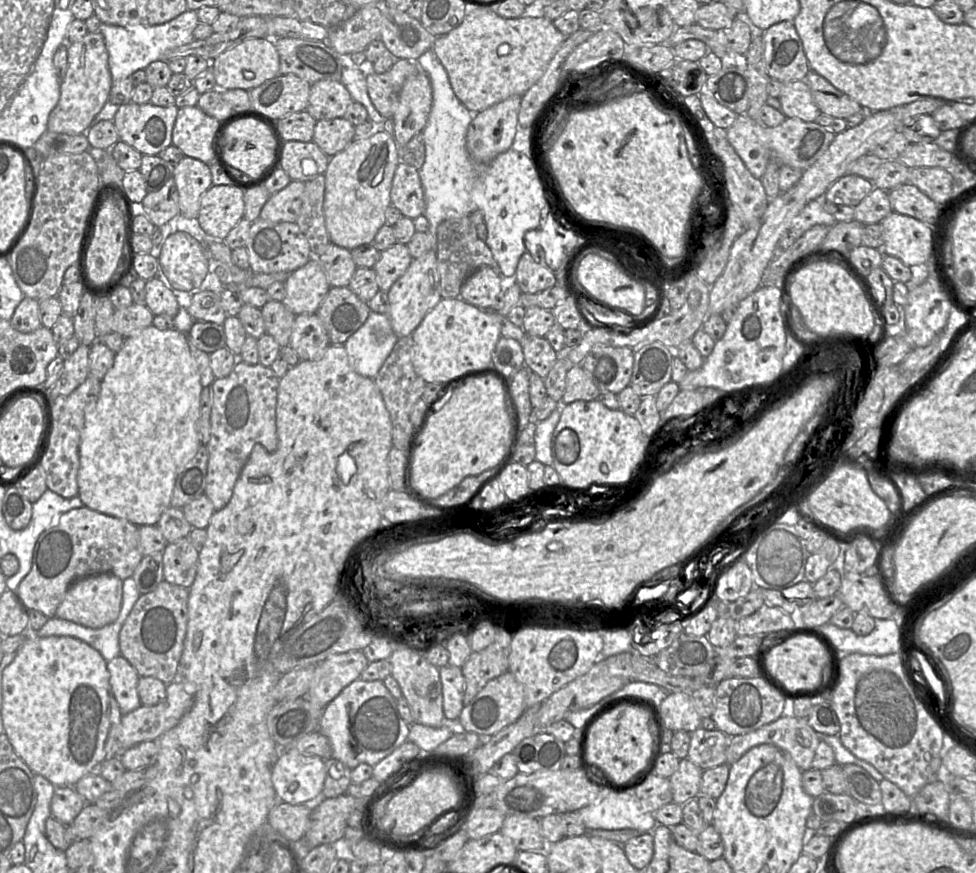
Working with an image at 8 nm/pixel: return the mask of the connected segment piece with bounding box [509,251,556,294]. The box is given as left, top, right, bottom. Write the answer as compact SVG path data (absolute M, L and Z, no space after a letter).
M525 251L520 257L513 280L522 293L537 293L556 285L556 274L547 266L537 263Z

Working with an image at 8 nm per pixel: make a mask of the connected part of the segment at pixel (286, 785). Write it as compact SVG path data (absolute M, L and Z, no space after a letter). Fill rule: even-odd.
M281 749L281 753L272 770L272 784L278 797L292 805L310 803L323 790L326 778L326 763L315 755L304 755L295 749Z

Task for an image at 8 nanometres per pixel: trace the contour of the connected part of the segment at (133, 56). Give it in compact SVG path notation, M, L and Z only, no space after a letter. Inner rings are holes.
M187 9L174 19L158 25L115 26L101 24L99 32L103 35L108 51L108 66L112 83L128 78L140 69L146 69L149 64L164 60L164 54L182 45L191 43L194 39L194 29L200 20L197 12Z

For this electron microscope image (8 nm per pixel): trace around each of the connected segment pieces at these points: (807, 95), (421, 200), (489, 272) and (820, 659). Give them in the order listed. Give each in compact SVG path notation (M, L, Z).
M805 80L783 83L778 99L781 104L781 112L786 118L816 122L820 114Z
M399 162L392 181L390 199L391 204L402 216L414 220L424 215L425 198L419 170L412 165Z
M482 266L465 279L460 298L480 309L492 309L507 282L496 268Z
M804 635L773 648L766 656L766 665L770 673L789 690L821 690L831 682L836 669L835 658L828 646L819 639Z

